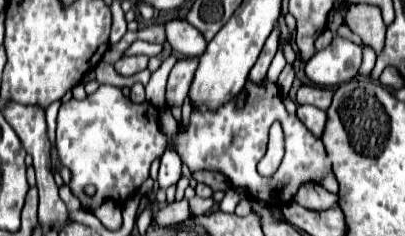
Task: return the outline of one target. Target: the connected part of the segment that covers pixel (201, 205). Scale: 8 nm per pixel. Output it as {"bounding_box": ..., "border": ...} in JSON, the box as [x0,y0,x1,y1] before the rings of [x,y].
{"bounding_box":[189,197,213,217],"border":[[[191,197],[191,199],[189,199],[191,217],[201,215],[201,213],[207,213],[211,207],[213,207],[213,201],[211,201],[211,199],[199,199],[199,197]]]}

